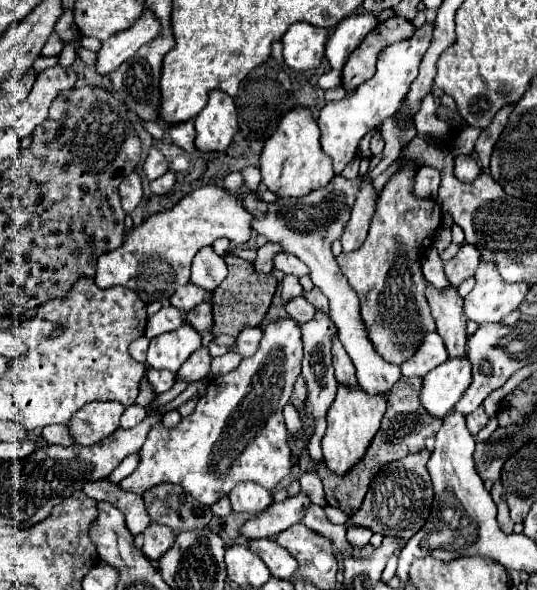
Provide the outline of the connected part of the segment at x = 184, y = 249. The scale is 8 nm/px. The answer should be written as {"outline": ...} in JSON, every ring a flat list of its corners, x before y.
{"outline":[[233,172,223,180,225,189,219,185,203,185,183,197,173,209,151,215,127,235,121,249,103,253,97,259,95,285,99,289,117,285,133,289,147,305,153,301,169,301,177,287,189,283,191,261,199,249,211,247,221,237,235,243,247,243,251,239,253,213,241,205,241,195,235,195,243,185,241,172]]}

